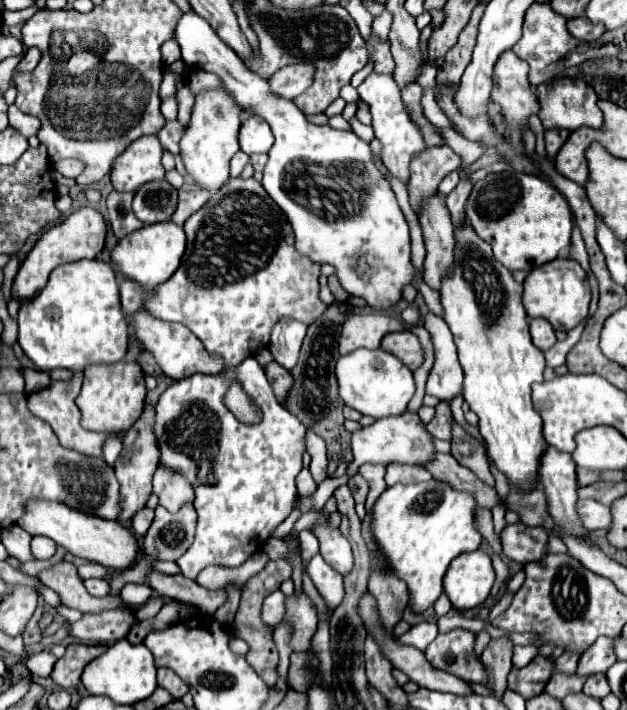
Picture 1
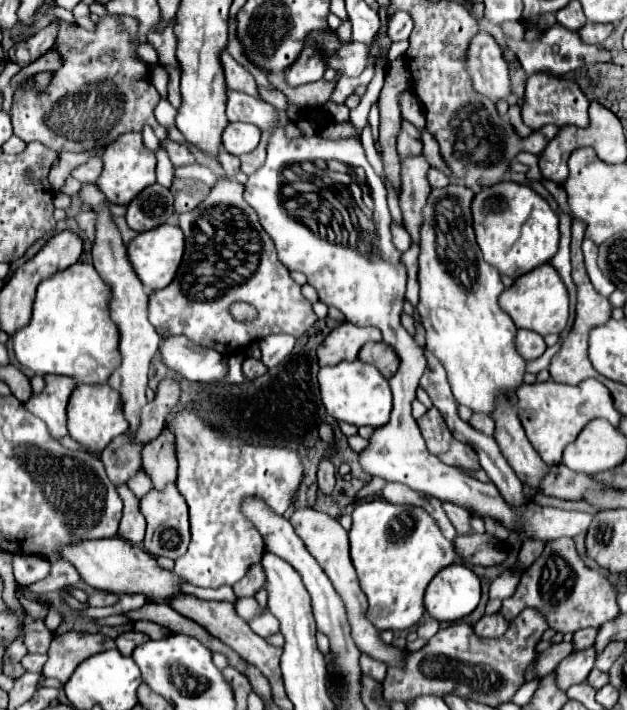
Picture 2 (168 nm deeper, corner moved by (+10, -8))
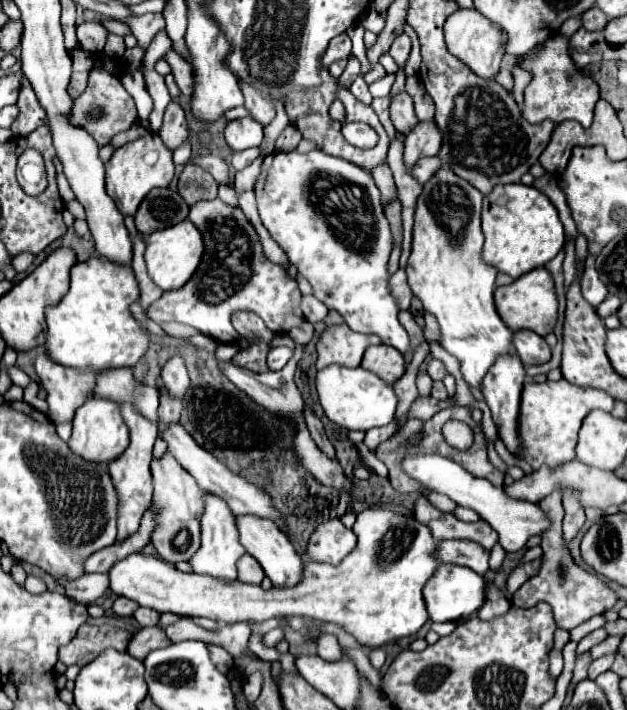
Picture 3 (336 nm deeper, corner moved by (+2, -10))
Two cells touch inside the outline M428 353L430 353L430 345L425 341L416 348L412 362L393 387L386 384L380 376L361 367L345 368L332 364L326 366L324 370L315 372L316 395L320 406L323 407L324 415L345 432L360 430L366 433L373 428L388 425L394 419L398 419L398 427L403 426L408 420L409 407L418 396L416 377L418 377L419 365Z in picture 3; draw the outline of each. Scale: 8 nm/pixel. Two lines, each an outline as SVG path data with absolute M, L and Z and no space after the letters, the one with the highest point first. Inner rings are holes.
M425 341L416 348L412 362L410 362L410 365L406 368L403 377L393 384L393 391L395 391L396 396L398 396L398 405L396 409L398 427L403 426L403 423L407 422L409 407L418 396L416 377L418 377L419 365L423 362L423 359L426 358L428 353L430 353L430 345Z
M332 364L315 372L315 381L316 395L324 415L345 432L360 430L366 433L373 428L388 425L396 419L398 396L389 384L370 370Z

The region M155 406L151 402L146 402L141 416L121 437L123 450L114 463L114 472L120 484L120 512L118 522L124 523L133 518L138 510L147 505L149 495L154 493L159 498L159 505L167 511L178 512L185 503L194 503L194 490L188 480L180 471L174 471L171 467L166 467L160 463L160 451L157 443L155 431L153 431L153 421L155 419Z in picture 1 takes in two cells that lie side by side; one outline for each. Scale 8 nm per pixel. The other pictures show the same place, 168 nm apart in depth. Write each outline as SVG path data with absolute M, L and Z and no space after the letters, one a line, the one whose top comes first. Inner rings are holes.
M146 402L141 416L121 437L123 450L114 463L114 472L120 484L120 512L118 522L124 523L133 518L138 510L147 505L149 495L152 493L152 479L160 464L160 451L157 443L155 431L153 431L153 421L155 419L155 406L151 402Z
M159 464L152 479L152 493L159 498L159 505L167 511L178 512L185 503L194 503L194 490L180 471Z

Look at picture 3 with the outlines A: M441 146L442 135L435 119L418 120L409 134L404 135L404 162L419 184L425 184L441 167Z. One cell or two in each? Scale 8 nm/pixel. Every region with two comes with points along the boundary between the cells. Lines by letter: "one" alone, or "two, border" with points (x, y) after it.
A: two, border (438, 155), (419, 158), (409, 171)

